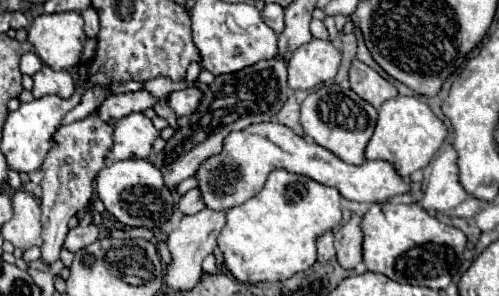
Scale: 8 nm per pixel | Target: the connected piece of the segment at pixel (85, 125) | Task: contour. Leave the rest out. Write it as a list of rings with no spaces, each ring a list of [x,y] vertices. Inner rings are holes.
[[[93,110],[87,118],[61,124],[55,134],[53,142],[55,146],[47,152],[43,160],[43,180],[41,180],[41,224],[43,224],[43,256],[47,264],[53,264],[59,258],[59,252],[63,248],[63,240],[69,232],[67,224],[77,212],[81,212],[93,196],[93,184],[97,174],[107,166],[107,154],[111,152],[115,140],[113,140],[113,124],[101,120],[99,112]]]

